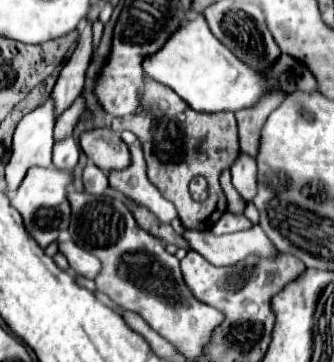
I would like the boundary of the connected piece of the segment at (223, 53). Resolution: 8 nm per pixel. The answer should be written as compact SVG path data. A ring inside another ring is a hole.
M197 16L183 28L179 28L167 44L143 62L147 76L175 90L197 112L237 112L255 106L269 92L317 92L317 80L313 72L297 58L281 54L269 68L257 70L247 62L233 56L207 28L203 16Z

